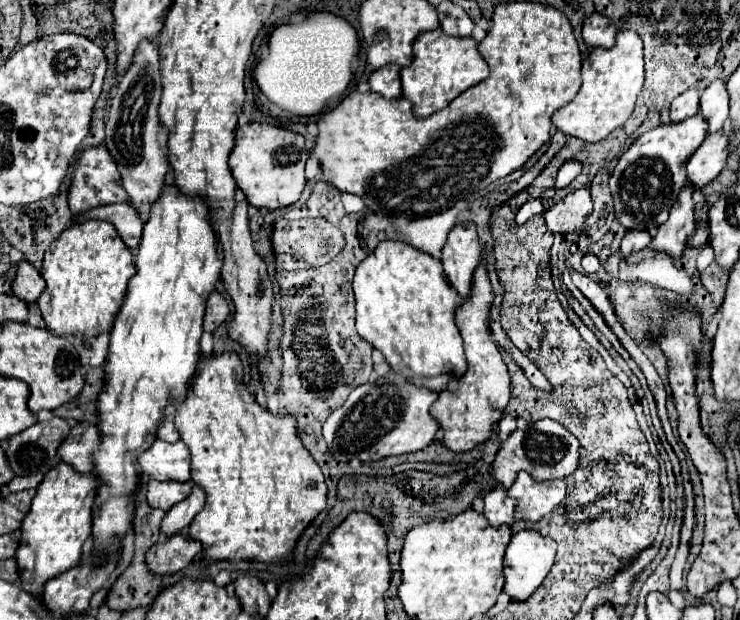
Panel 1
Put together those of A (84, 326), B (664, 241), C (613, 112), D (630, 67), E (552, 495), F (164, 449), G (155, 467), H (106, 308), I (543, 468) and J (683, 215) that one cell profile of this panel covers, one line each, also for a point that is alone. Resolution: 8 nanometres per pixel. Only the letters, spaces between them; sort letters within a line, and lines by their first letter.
A H
B J
C D
E
F G
I

